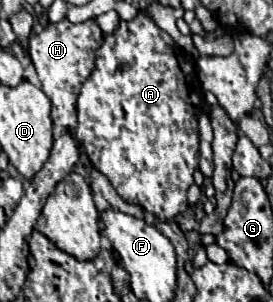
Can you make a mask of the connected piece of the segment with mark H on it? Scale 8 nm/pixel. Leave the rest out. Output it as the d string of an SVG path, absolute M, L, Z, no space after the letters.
M67 19L63 23L49 23L43 33L29 37L29 57L41 79L41 89L51 101L51 119L53 125L75 131L77 127L77 97L83 81L91 75L95 67L95 51L103 39L101 29L93 19L73 25Z

